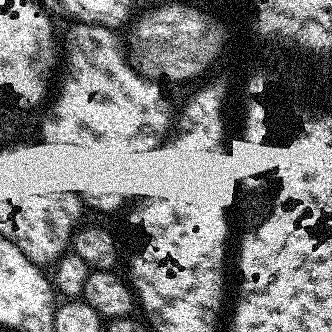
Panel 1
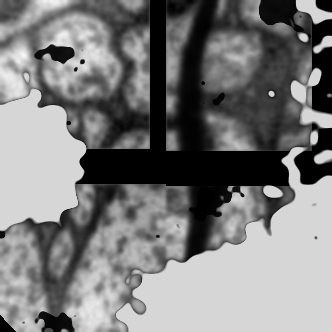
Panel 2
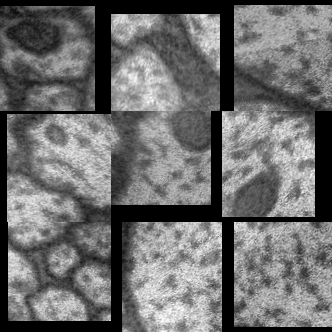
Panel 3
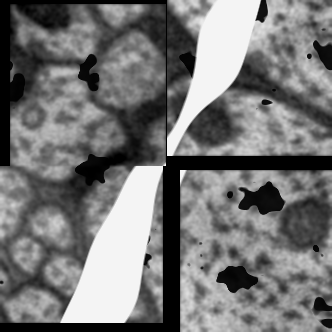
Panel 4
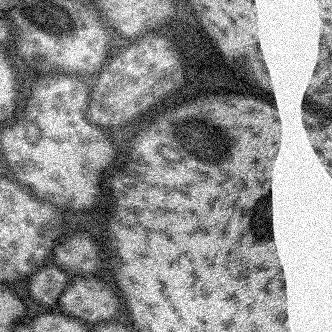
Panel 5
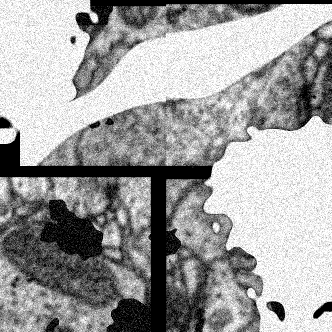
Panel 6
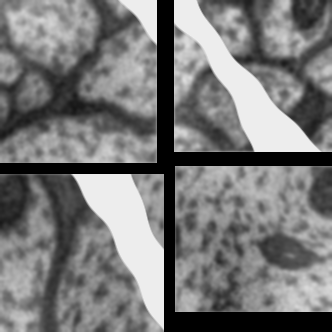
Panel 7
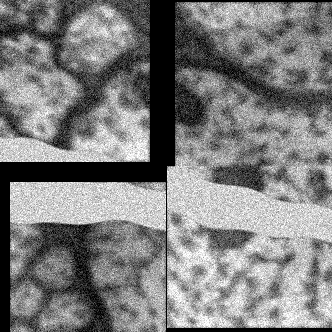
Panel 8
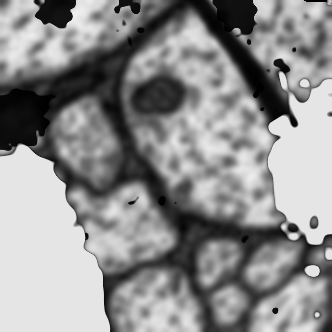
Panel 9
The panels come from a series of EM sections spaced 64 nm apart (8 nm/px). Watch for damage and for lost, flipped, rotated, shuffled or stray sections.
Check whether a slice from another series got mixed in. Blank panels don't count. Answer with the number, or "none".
6

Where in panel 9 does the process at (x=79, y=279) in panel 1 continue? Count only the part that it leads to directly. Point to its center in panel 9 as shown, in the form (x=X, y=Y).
(x=230, y=305)

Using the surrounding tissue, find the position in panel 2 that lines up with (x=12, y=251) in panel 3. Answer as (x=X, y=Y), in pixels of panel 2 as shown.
(x=34, y=76)

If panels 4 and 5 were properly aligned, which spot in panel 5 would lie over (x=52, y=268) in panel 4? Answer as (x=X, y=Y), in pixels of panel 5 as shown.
(x=73, y=297)

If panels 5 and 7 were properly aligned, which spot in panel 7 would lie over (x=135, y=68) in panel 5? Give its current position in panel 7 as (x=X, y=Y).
(x=275, y=85)

